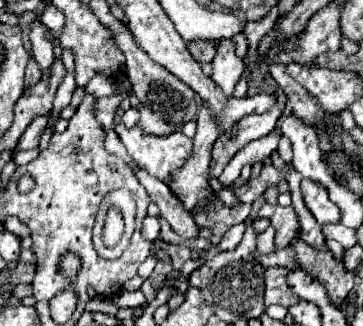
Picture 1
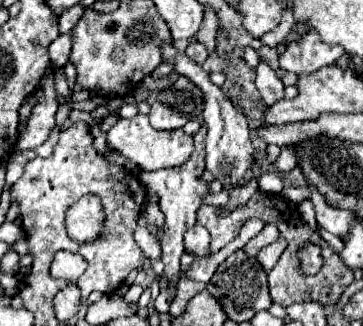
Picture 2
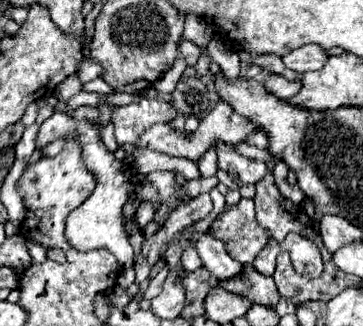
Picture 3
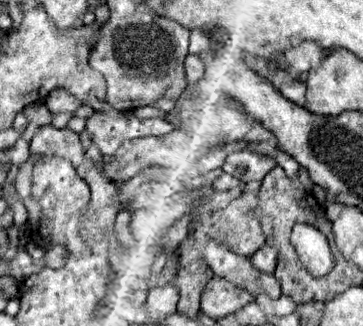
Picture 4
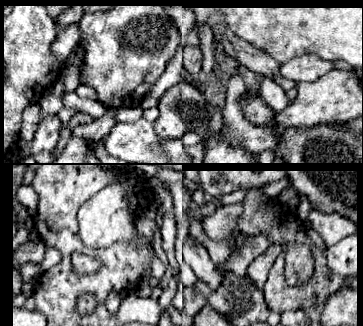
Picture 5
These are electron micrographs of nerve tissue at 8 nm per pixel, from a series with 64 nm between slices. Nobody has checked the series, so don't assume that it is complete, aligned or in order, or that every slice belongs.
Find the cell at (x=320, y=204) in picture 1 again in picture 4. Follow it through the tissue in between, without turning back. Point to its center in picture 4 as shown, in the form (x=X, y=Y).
(x=352, y=228)

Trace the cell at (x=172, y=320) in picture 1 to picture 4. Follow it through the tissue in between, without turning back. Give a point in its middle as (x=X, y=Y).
(x=220, y=299)

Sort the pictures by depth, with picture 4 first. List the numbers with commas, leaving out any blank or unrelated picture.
4, 3, 5, 2, 1

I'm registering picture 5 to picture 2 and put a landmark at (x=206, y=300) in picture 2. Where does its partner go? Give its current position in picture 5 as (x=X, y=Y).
(x=207, y=315)

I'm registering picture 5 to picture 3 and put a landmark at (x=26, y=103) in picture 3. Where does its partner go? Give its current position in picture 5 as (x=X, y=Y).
(x=24, y=106)

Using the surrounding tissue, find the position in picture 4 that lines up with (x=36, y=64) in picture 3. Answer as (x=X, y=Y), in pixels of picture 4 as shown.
(x=29, y=64)

